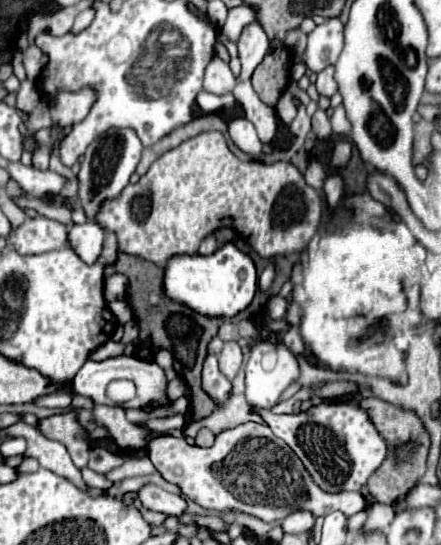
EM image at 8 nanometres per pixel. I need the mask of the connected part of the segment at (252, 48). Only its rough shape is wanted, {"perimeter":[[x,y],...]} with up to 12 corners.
{"perimeter":[[249,24],[237,46],[239,58],[259,58],[269,50],[267,34]]}

